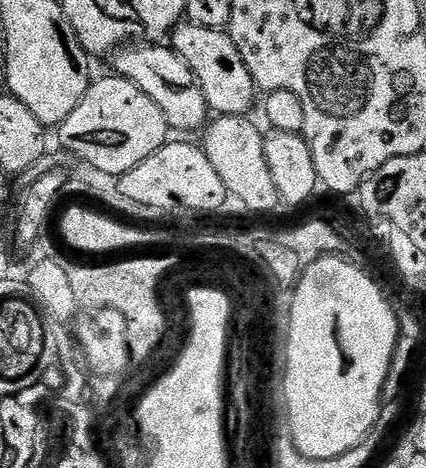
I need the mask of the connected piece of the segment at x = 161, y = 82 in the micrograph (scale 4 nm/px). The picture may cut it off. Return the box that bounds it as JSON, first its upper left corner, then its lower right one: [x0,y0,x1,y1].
[114,45,209,131]

